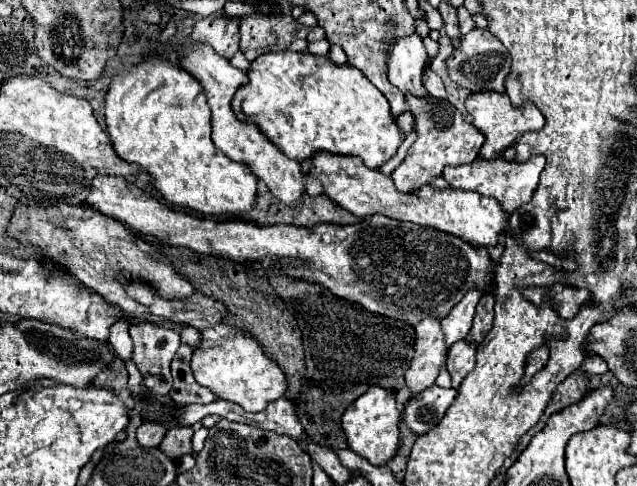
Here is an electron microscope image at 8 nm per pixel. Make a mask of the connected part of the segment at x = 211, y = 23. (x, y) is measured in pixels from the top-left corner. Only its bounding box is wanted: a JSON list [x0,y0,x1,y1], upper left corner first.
[189,18,239,58]

